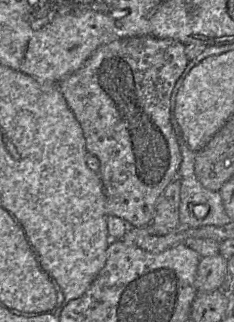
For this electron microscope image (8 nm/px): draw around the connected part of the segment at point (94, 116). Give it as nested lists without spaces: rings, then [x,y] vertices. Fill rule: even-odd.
[[[153,36],[128,37],[114,40],[97,48],[85,61],[81,68],[67,76],[58,85],[69,109],[80,124],[88,153],[98,157],[100,161],[99,177],[103,185],[105,209],[108,215],[120,217],[134,227],[148,226],[155,216],[156,203],[168,184],[177,177],[182,162],[182,155],[172,126],[172,92],[176,82],[182,76],[189,60],[185,54],[185,44],[173,40]]]

